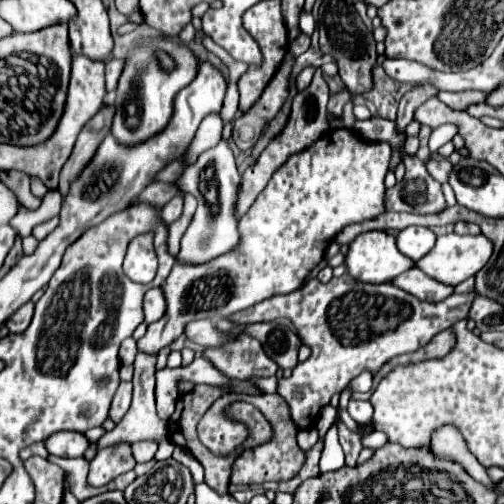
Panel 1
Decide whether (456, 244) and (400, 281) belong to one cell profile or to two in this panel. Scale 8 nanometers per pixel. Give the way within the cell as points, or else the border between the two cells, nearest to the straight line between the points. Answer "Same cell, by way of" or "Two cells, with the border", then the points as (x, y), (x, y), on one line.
Two cells, with the border (416, 266), (422, 269), (422, 271), (424, 271), (426, 275), (433, 277), (435, 280), (441, 281), (446, 285), (455, 286)

